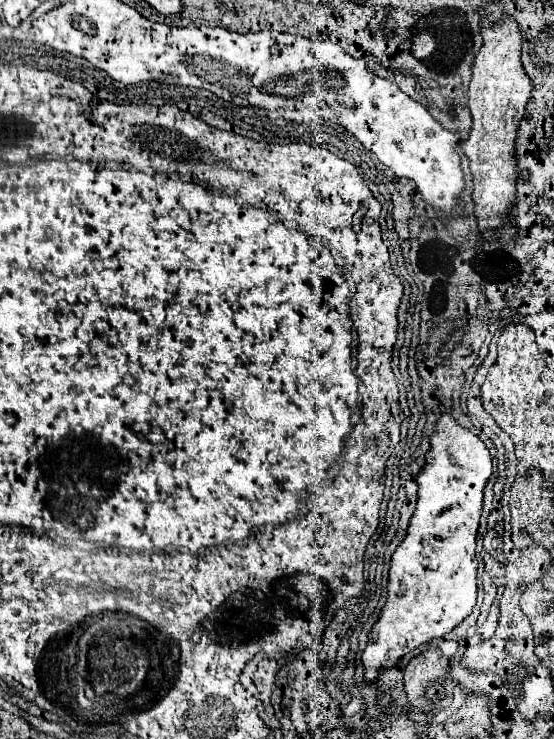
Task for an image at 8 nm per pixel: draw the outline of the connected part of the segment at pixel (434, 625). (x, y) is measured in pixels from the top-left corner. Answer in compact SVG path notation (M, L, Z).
M440 410L442 416L438 418L436 430L430 434L430 450L426 452L426 464L420 470L418 482L418 502L414 516L410 518L410 526L406 530L404 540L396 548L390 560L390 574L388 574L388 600L372 626L368 646L362 652L364 662L364 680L370 686L378 686L380 670L394 668L398 660L418 648L424 642L444 636L452 628L456 628L474 608L476 604L476 534L478 534L478 520L482 514L482 490L492 476L492 462L488 448L484 442L472 434L470 430L462 428L448 410Z

